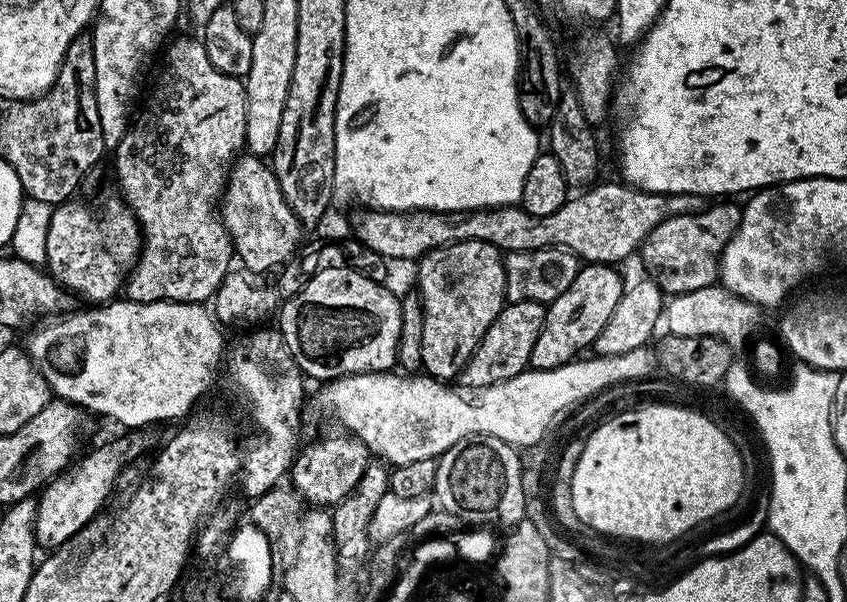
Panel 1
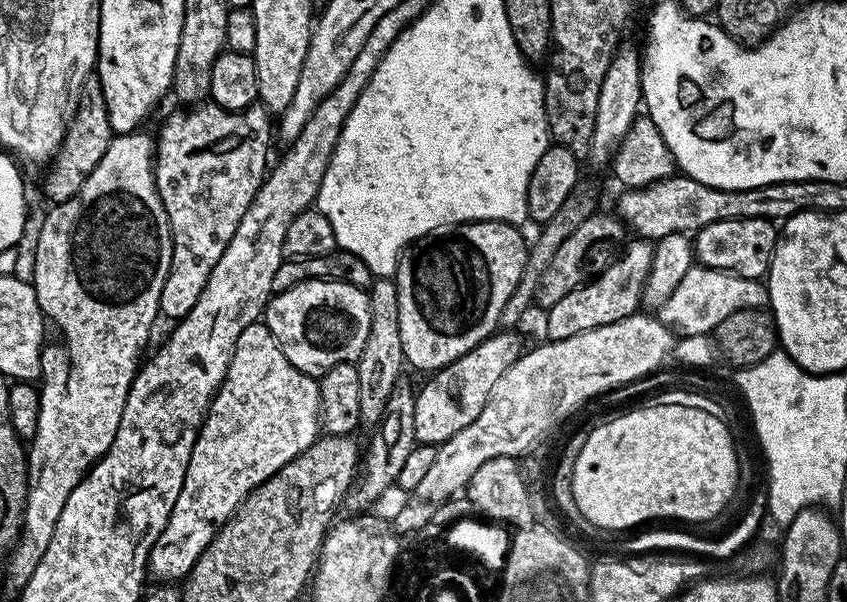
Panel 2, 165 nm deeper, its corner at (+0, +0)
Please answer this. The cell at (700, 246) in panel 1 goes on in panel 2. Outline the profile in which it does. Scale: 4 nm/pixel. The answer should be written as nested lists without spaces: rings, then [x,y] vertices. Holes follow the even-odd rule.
[[[742,218],[726,222],[710,222],[694,236],[694,256],[705,268],[732,272],[735,276],[763,281],[772,265],[778,228],[773,221],[762,218]]]

